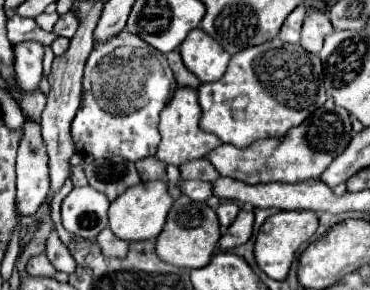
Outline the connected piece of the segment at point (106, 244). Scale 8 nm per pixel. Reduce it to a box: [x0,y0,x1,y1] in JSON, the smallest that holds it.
[97,227,129,259]

